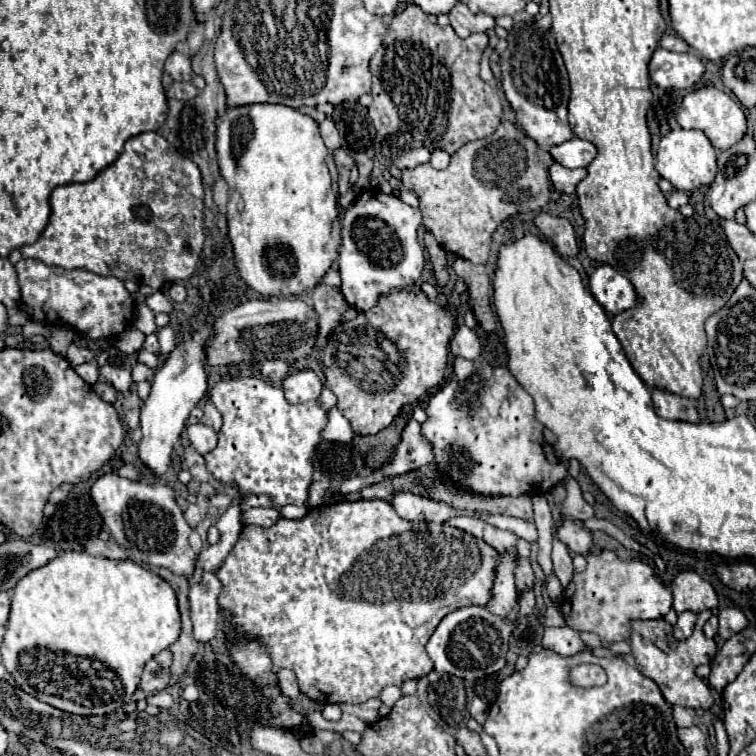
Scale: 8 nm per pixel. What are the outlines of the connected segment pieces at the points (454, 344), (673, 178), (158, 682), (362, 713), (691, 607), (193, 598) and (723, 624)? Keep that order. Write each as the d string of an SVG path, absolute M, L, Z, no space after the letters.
M457 325L455 335L451 339L451 353L463 359L471 359L471 361L477 359L481 353L481 343L475 331L469 329L467 325Z
M685 129L669 131L665 137L661 137L655 161L657 173L679 191L693 191L703 185L709 185L711 179L715 179L717 171L717 151L701 131L685 131Z
M163 651L159 655L155 655L143 669L143 677L141 677L141 689L147 693L155 693L155 691L163 691L169 683L169 667L171 667L171 653Z
M369 699L365 703L359 703L359 705L341 705L341 709L345 713L351 713L351 715L357 715L359 719L363 719L365 723L375 723L377 721L377 711L381 707L381 699Z
M681 571L671 583L671 591L673 609L677 613L701 613L705 609L717 609L717 595L711 583L701 579L695 571Z
M197 569L189 581L189 605L195 639L209 643L219 631L219 605L217 595L221 591L221 581L215 573Z
M727 607L723 611L719 611L719 637L723 641L727 641L729 637L737 635L739 631L743 631L747 627L747 617L735 609L735 607Z

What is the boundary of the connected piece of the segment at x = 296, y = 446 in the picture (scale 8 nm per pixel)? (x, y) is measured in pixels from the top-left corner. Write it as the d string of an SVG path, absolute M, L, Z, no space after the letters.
M255 377L219 381L211 389L209 401L223 415L219 443L217 443L215 451L205 455L207 469L215 475L215 479L235 485L245 495L261 495L261 493L271 495L275 509L279 509L287 503L303 505L307 499L307 487L311 485L311 475L313 475L311 457L315 453L315 447L321 441L321 429L327 421L327 413L317 405L317 401L291 405L283 397L281 387L273 387L271 383L265 383Z

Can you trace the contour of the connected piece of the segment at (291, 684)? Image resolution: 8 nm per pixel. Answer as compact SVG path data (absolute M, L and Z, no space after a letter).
M281 669L281 671L277 673L277 683L279 683L281 691L283 691L287 697L291 697L291 699L297 699L297 697L301 695L297 677L295 677L295 673L293 673L291 669Z

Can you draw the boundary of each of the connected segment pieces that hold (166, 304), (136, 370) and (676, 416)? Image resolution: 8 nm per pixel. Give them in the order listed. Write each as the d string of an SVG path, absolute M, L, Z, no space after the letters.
M161 291L147 295L145 303L149 305L149 309L151 309L153 313L171 313L171 311L173 311L173 305L171 305L169 297L167 297L165 293L161 293Z
M137 363L137 365L133 367L133 381L135 381L135 383L139 383L139 381L149 381L149 379L153 377L153 373L155 373L155 371L151 371L149 367L145 367L143 363Z
M651 389L655 413L669 421L687 421L687 423L699 423L699 413L691 399L683 399L679 395L673 395L663 389Z

